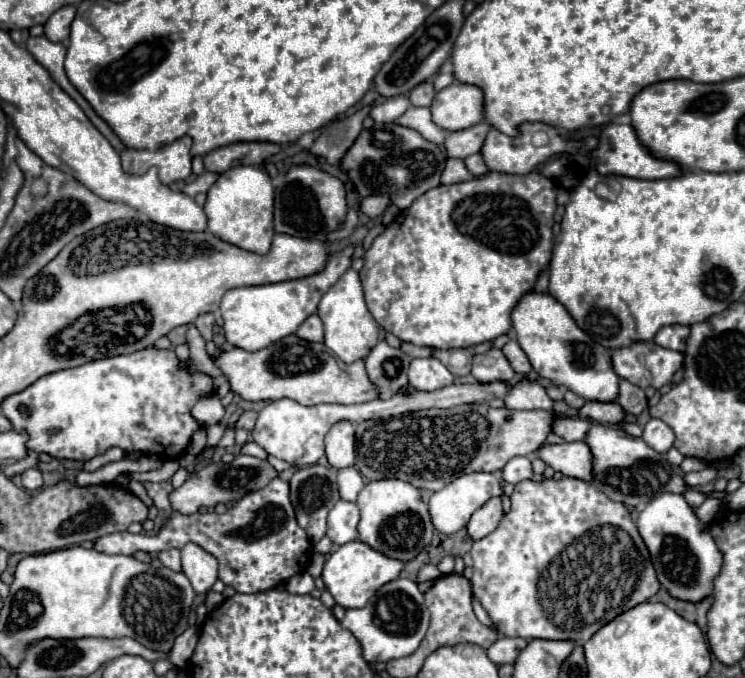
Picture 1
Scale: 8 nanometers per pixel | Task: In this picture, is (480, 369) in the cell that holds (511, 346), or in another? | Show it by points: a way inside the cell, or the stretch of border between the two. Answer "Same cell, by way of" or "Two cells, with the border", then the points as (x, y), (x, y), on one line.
Two cells, with the border (502, 350), (518, 377)

